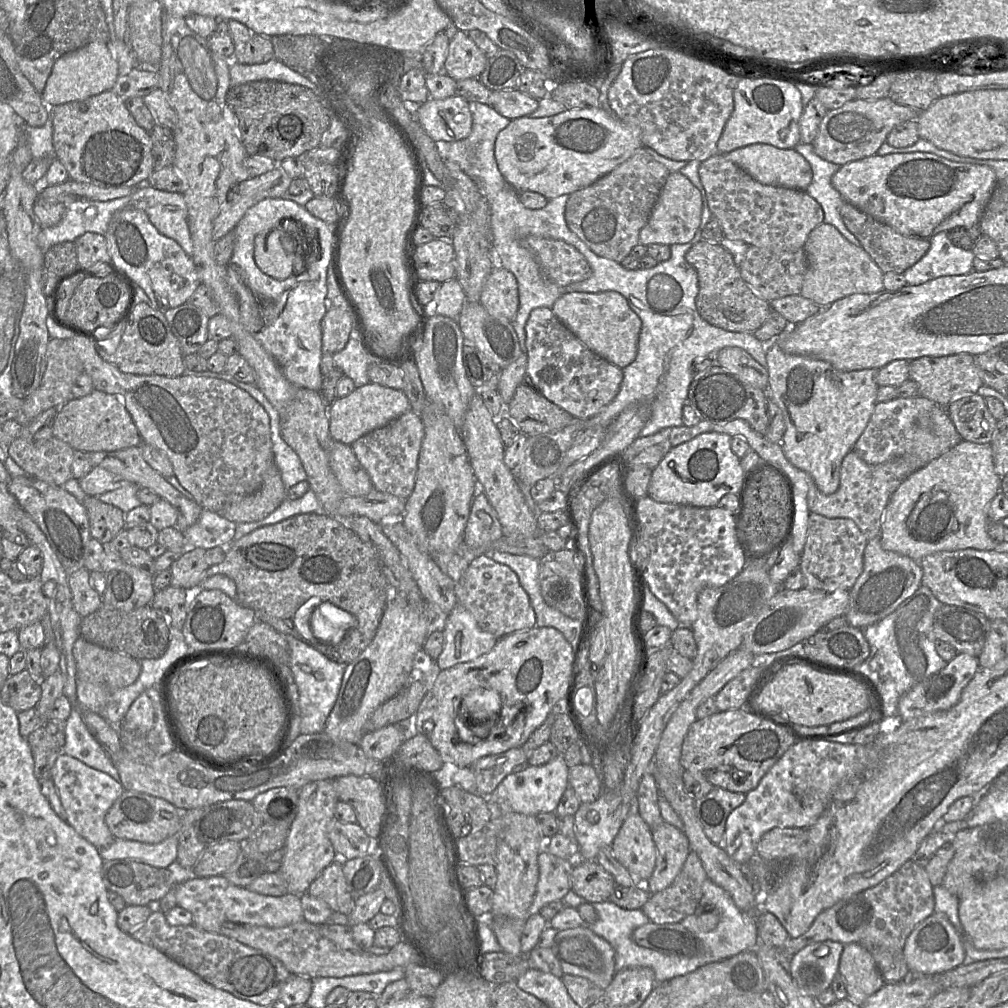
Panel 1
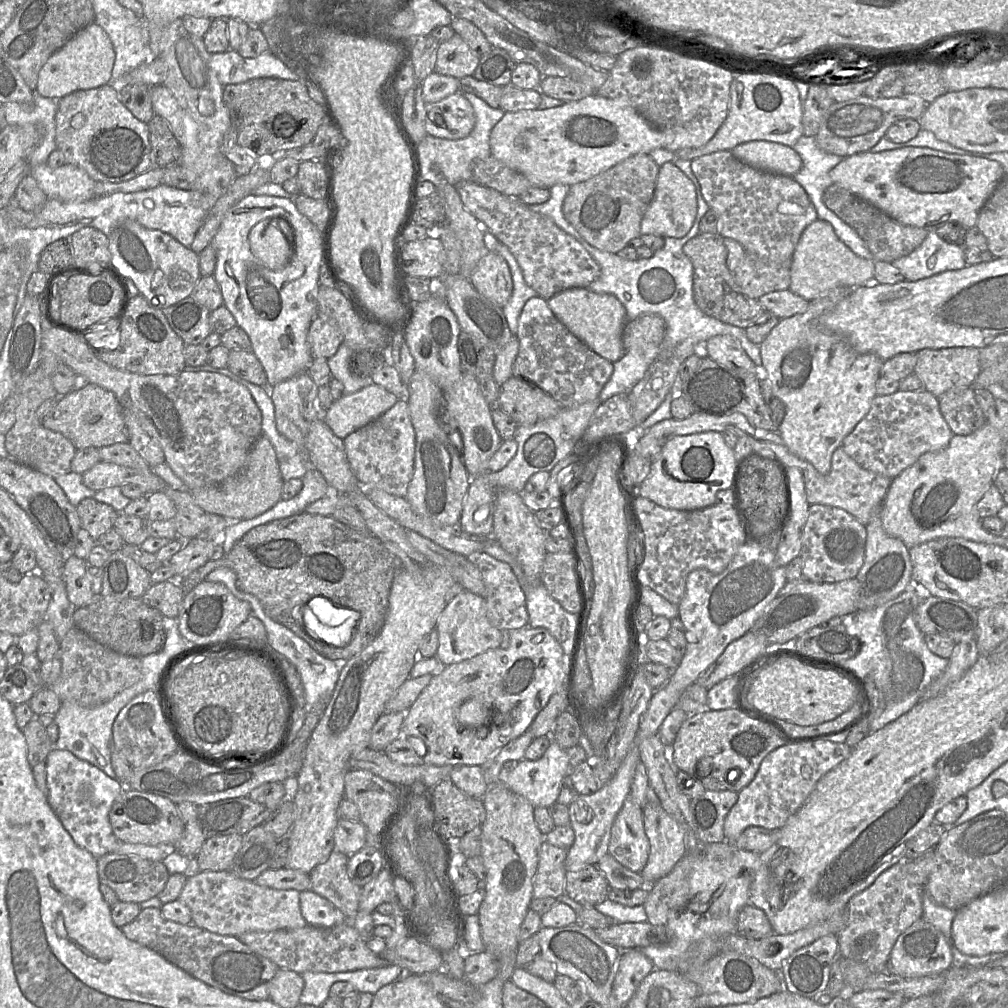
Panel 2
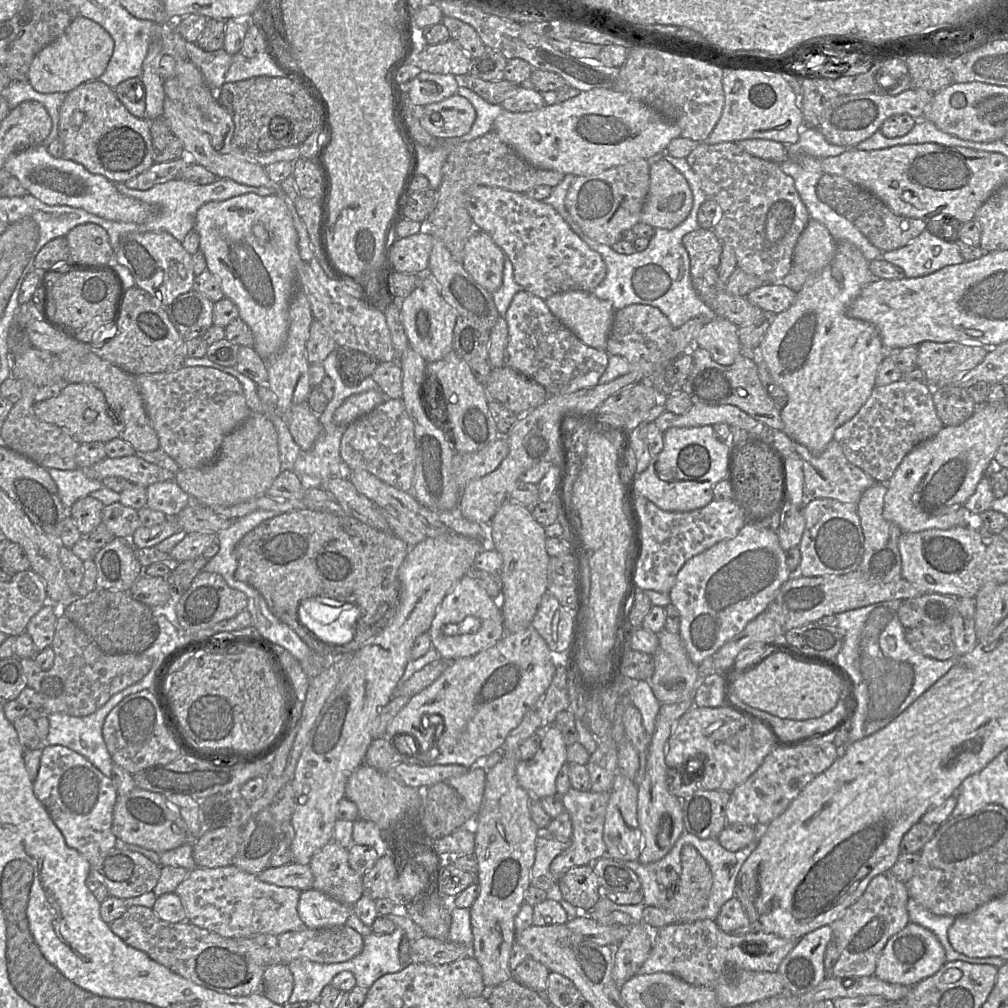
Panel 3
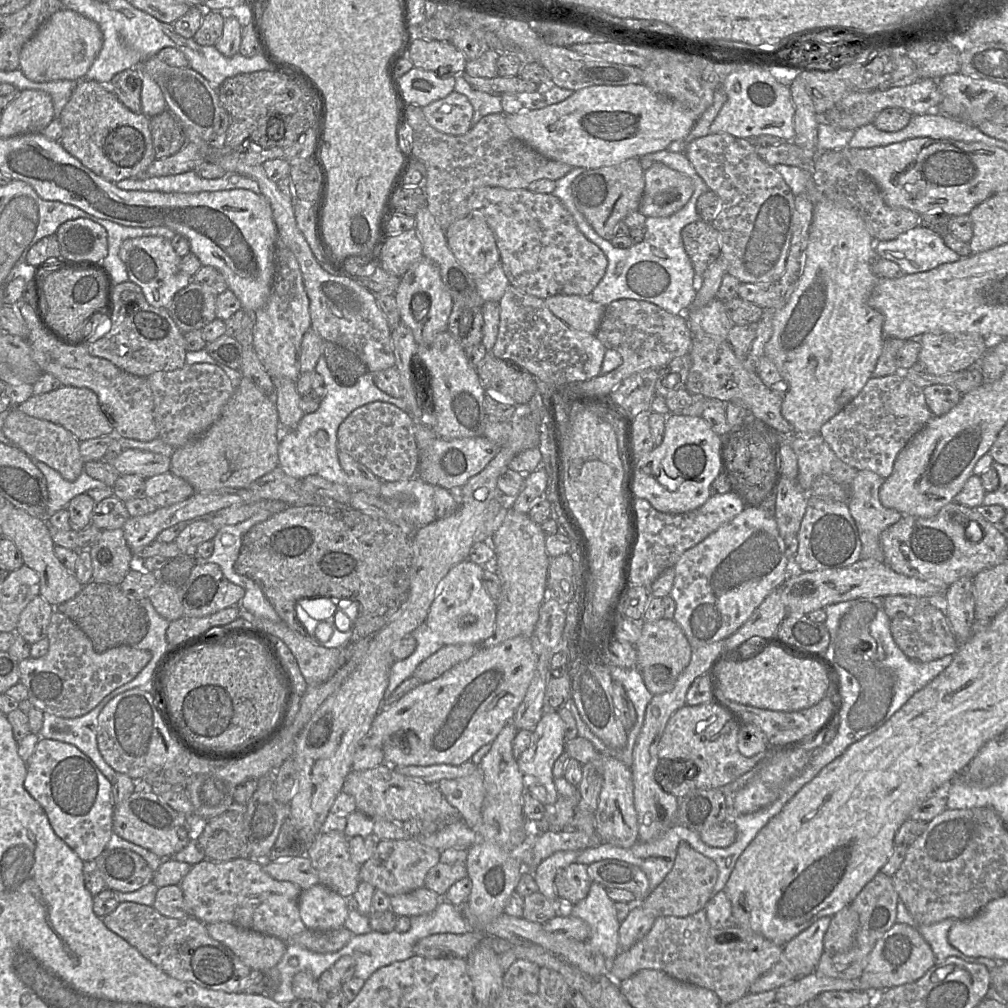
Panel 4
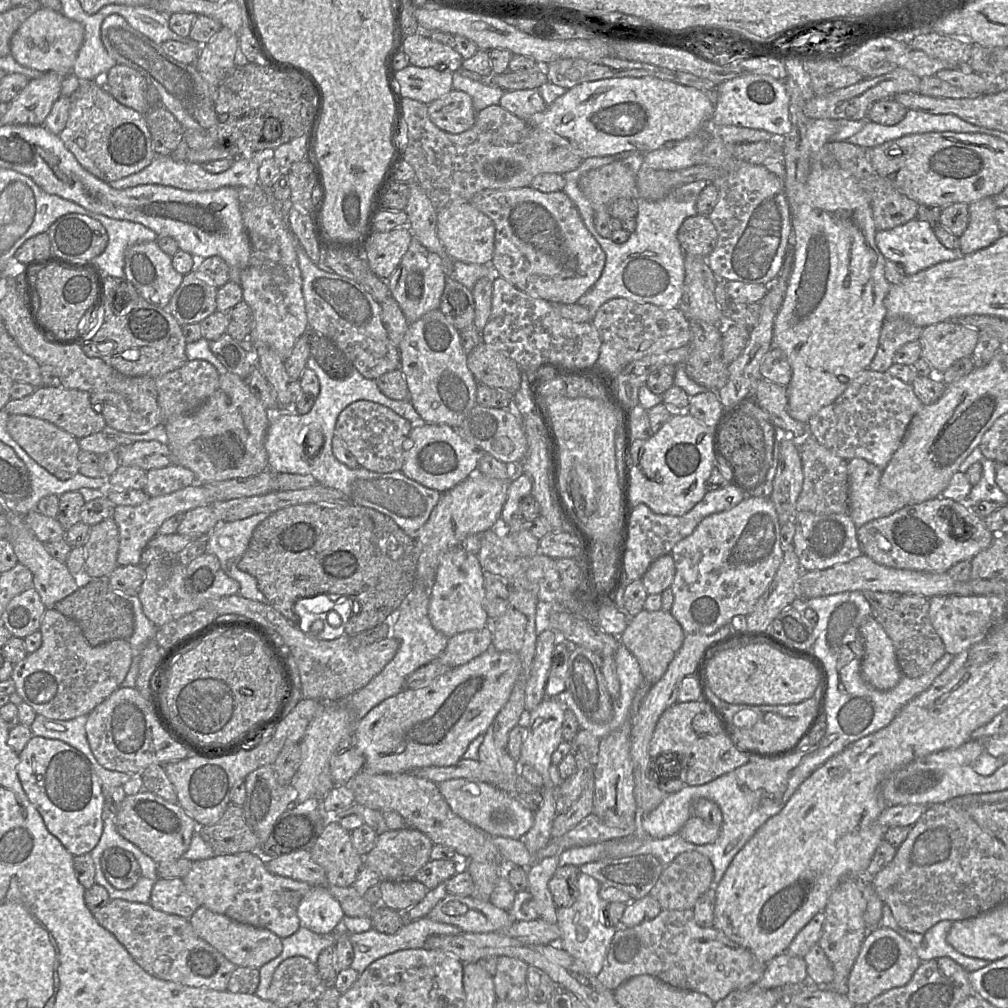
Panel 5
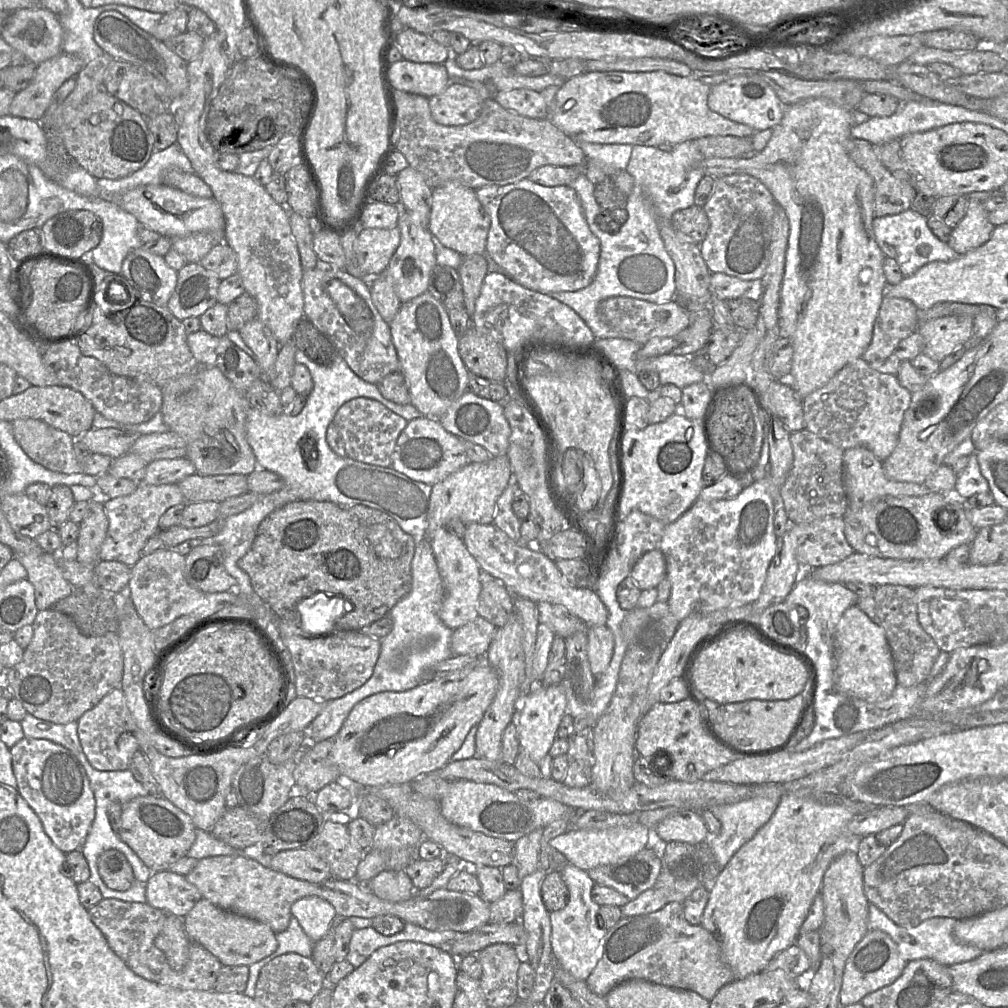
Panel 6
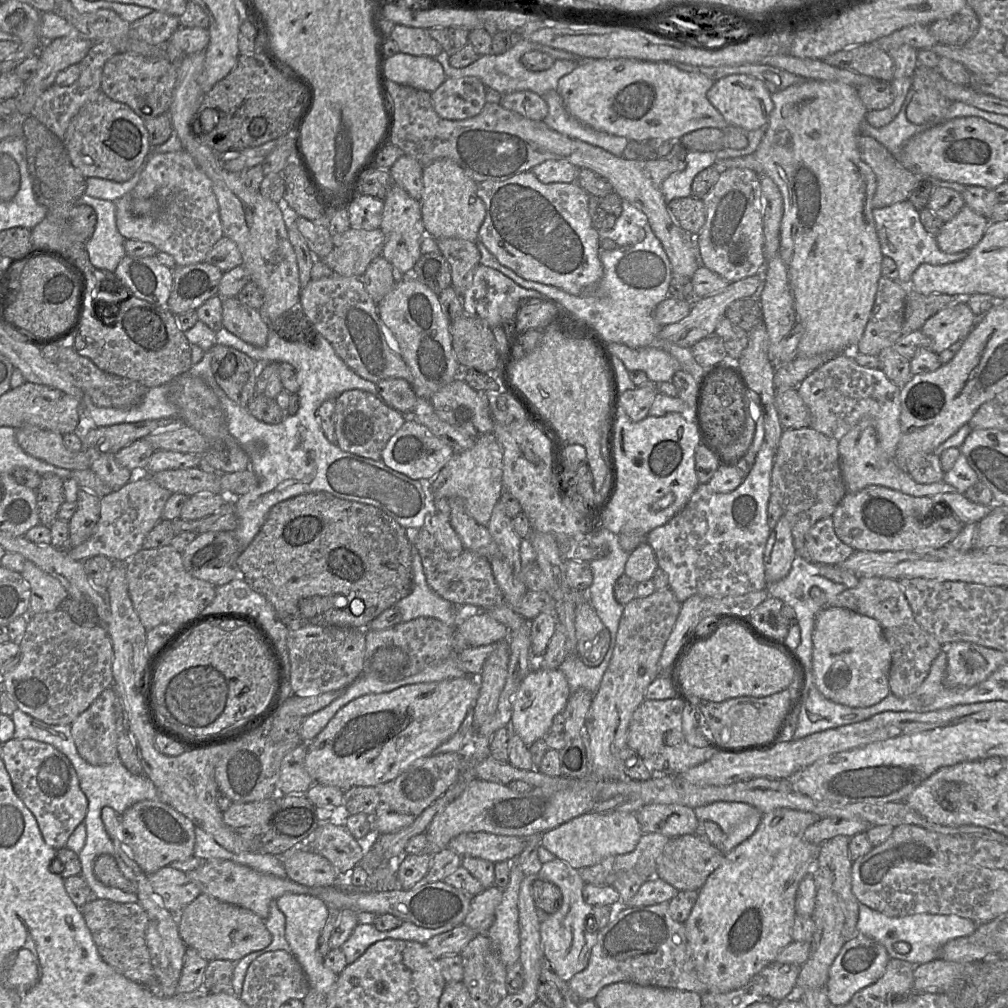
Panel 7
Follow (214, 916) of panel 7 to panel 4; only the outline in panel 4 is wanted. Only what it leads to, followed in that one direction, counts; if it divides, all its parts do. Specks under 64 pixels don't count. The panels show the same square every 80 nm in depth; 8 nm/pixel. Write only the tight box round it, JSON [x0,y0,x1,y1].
[207,923,286,972]

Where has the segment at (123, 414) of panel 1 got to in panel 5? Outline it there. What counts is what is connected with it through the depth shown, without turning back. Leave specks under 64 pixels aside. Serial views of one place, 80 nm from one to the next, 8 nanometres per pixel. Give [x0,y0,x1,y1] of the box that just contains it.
[2,387,107,439]

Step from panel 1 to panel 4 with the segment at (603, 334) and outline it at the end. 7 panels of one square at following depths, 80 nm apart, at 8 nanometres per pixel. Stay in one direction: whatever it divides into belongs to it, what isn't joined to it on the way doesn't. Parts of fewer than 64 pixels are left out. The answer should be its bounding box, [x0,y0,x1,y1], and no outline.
[544,294,605,334]

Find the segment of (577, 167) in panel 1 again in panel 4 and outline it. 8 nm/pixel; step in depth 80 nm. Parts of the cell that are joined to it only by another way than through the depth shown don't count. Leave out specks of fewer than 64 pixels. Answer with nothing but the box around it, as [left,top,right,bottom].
[505,84,699,170]

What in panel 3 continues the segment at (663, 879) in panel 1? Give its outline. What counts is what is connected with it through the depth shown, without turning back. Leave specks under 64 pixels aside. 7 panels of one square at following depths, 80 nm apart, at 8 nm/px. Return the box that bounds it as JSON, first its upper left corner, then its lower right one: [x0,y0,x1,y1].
[634,700,695,864]

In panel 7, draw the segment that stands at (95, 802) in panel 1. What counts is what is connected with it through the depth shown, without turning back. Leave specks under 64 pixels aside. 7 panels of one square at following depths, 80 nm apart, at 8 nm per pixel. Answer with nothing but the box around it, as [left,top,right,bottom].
[2,738,88,850]

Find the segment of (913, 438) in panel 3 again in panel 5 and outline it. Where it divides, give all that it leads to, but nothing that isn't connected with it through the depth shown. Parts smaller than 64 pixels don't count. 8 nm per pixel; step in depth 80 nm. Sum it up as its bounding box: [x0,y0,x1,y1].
[806,368,923,471]

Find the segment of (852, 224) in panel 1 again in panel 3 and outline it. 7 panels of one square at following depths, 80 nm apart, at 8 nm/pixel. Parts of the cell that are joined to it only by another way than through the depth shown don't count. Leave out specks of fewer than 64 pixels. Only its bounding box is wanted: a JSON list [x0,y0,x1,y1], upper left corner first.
[816,173,926,253]

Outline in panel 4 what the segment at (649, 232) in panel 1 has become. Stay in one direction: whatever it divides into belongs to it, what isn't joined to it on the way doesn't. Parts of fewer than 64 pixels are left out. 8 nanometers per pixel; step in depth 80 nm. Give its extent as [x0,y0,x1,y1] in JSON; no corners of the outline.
[638,163,693,217]

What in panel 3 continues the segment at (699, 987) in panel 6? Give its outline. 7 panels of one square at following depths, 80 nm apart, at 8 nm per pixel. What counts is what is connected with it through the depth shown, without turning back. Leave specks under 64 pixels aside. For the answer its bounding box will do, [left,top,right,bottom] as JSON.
[637,919,797,989]

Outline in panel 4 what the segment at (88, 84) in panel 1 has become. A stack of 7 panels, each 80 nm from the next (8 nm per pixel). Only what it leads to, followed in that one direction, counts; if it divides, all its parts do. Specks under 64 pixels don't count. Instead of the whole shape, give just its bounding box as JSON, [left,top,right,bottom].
[20,9,104,82]

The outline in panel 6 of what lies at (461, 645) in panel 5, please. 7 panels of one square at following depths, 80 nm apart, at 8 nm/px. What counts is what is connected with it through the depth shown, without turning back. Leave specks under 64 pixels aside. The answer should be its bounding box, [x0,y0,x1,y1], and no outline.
[450,616,498,656]

